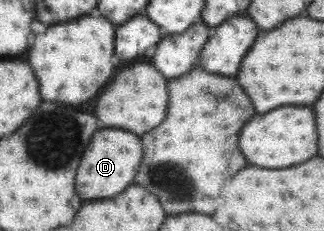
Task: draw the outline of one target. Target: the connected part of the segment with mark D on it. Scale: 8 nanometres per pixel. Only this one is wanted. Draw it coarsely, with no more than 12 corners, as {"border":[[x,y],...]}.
{"border":[[95,134],[79,168],[87,200],[121,194],[135,178],[139,136]]}

